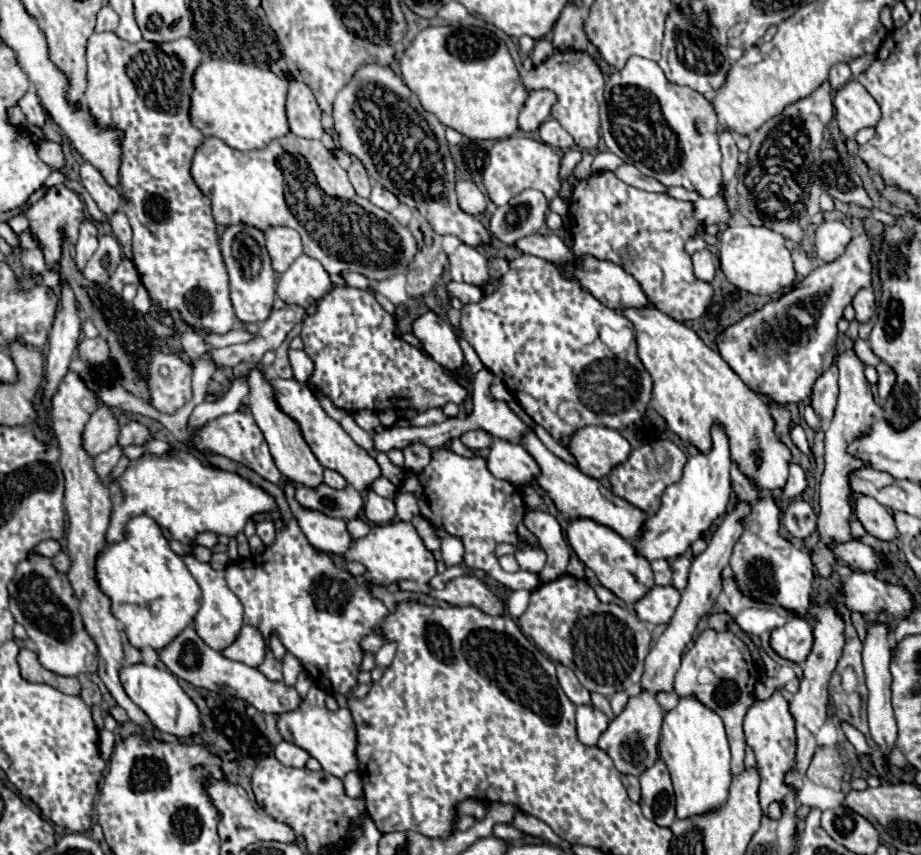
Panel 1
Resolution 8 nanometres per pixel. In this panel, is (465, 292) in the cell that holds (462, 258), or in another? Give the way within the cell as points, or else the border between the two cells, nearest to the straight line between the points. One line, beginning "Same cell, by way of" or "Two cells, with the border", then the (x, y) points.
Two cells, with the border (449, 280), (459, 283), (465, 282), (466, 284), (482, 287)

